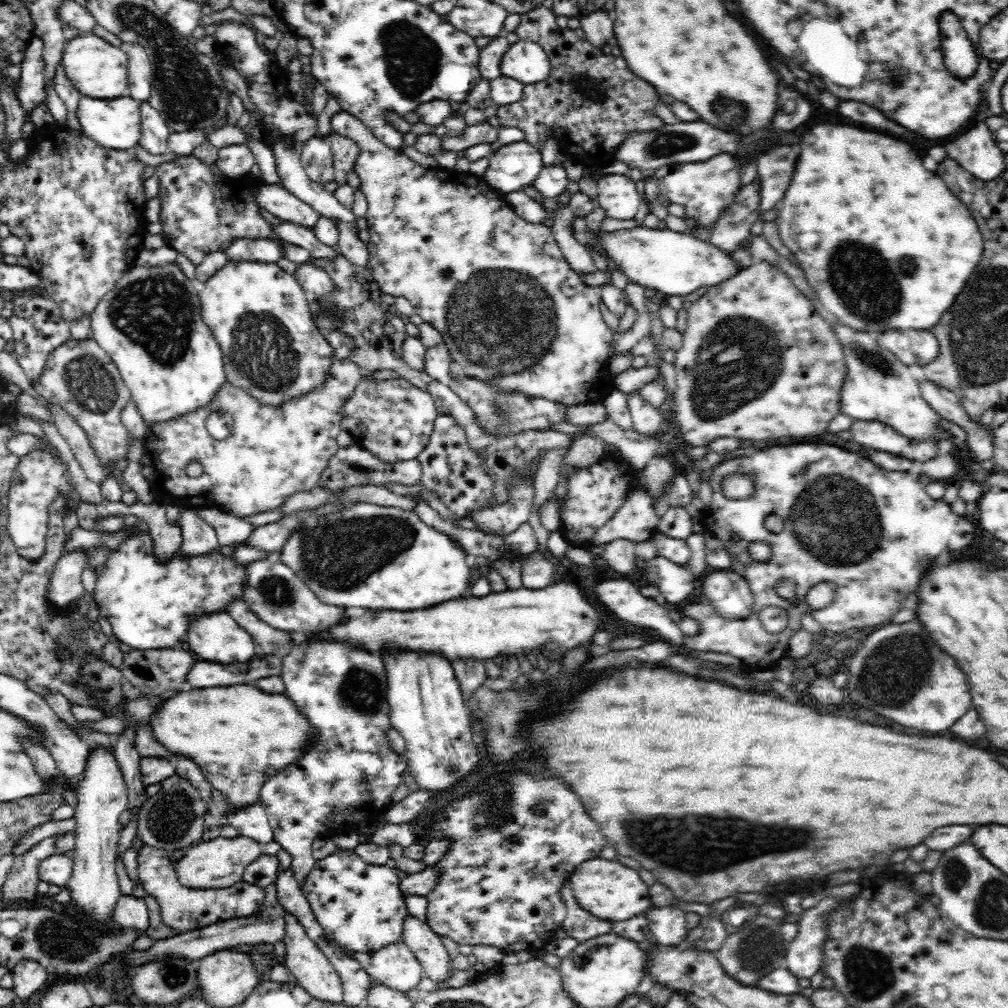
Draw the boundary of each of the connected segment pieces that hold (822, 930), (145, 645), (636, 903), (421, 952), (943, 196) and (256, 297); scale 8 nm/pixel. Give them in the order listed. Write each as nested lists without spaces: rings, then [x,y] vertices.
[[[826,896],[826,898],[822,898],[812,910],[808,910],[808,912],[804,912],[802,916],[800,916],[800,928],[798,928],[798,936],[788,944],[788,948],[786,948],[786,968],[794,974],[794,976],[798,976],[798,978],[812,978],[818,970],[820,970],[820,966],[822,966],[822,942],[826,940],[826,922],[824,922],[824,914],[826,912],[830,912],[832,908],[836,908],[838,906],[838,898],[836,896]]]
[[[150,534],[132,536],[126,540],[116,552],[112,552],[98,572],[98,582],[94,588],[94,602],[100,610],[100,614],[110,622],[112,638],[120,646],[130,646],[132,650],[164,650],[174,648],[178,640],[186,636],[186,622],[190,624],[192,618],[204,614],[204,612],[226,612],[226,604],[232,600],[242,598],[242,586],[244,586],[244,568],[236,566],[230,556],[220,554],[204,554],[204,556],[192,556],[184,558],[178,552],[174,558],[168,560],[168,564],[160,564],[154,558],[154,544]]]
[[[588,860],[584,864],[580,864],[576,868],[576,872],[570,878],[570,886],[572,886],[572,894],[578,902],[578,906],[592,914],[594,918],[600,918],[604,922],[640,922],[648,908],[652,908],[650,904],[650,894],[648,894],[648,886],[638,878],[638,872],[632,868],[626,868],[614,860]]]
[[[404,916],[402,922],[402,942],[416,954],[418,962],[424,966],[424,976],[440,982],[446,978],[448,968],[452,968],[450,958],[442,940],[428,928],[428,922],[418,916]]]
[[[816,124],[808,132],[804,132],[800,140],[800,154],[794,166],[792,180],[786,188],[784,200],[778,202],[778,218],[776,224],[780,228],[782,242],[786,246],[792,246],[790,252],[796,256],[808,284],[814,288],[818,302],[822,306],[822,312],[826,316],[834,316],[836,322],[846,324],[854,330],[864,330],[864,332],[882,332],[888,328],[900,328],[900,330],[930,330],[942,316],[942,312],[956,302],[956,296],[962,294],[966,280],[972,278],[972,272],[976,266],[982,262],[982,252],[984,252],[984,240],[980,234],[980,226],[974,220],[970,208],[960,202],[940,180],[940,176],[932,174],[926,170],[920,162],[920,158],[914,154],[914,150],[896,138],[876,134],[876,132],[866,132],[854,126],[840,126],[840,124]]]
[[[228,262],[214,272],[212,278],[204,282],[204,292],[200,294],[202,320],[210,326],[214,338],[218,340],[224,354],[224,370],[228,382],[248,390],[254,398],[264,404],[282,404],[284,400],[296,398],[318,388],[334,364],[330,360],[330,344],[314,326],[308,312],[308,294],[294,274],[284,272],[278,264],[266,262]]]

